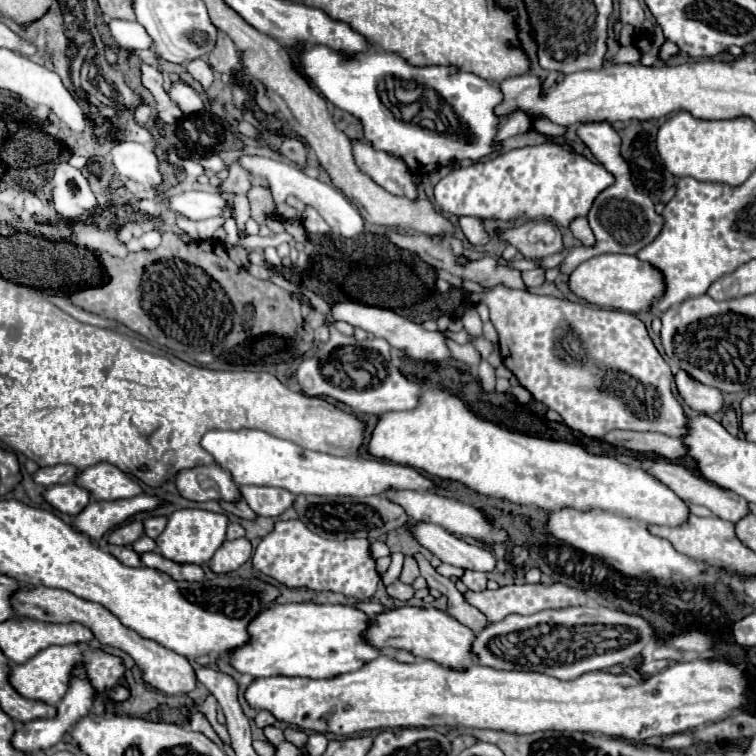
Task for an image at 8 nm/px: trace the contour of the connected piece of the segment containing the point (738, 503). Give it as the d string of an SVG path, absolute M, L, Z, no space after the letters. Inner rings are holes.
M657 458L657 460L645 460L643 466L645 466L645 470L647 470L653 478L659 478L659 482L663 482L667 488L671 488L679 498L689 500L689 502L693 502L693 504L703 504L703 506L707 506L707 508L709 508L715 516L719 516L721 520L737 522L739 518L743 518L743 516L749 512L745 498L737 496L737 494L731 492L731 490L719 488L719 486L713 484L713 482L707 482L707 480L705 480L703 476L699 476L697 472L691 472L691 470L687 470L687 468L683 468L683 466L675 464L675 462L669 462L669 460L665 460L665 458Z

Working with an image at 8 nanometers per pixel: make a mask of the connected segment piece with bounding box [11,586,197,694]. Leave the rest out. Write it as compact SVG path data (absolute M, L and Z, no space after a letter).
M21 586L19 590L15 590L15 594L11 594L11 608L15 610L15 616L27 616L27 618L43 620L43 622L81 622L83 626L91 628L91 632L101 644L127 652L139 666L143 682L147 682L149 686L165 694L187 694L195 688L197 678L193 674L193 666L189 664L185 656L161 646L155 640L143 638L135 630L121 624L121 620L113 616L101 604L83 600L67 590L57 590L57 588L47 588L47 586Z

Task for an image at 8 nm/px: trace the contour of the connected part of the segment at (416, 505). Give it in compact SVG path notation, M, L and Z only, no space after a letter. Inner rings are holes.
M387 490L385 498L391 498L391 502L403 506L403 510L407 510L409 518L417 520L417 522L431 522L431 524L439 524L443 526L445 530L453 532L453 534L463 534L463 536L469 536L469 538L479 538L483 542L505 542L507 540L507 534L505 530L501 528L495 528L481 510L469 506L469 504L463 504L459 500L453 500L453 498L445 498L445 496L439 496L435 492L427 492L423 494L421 490Z

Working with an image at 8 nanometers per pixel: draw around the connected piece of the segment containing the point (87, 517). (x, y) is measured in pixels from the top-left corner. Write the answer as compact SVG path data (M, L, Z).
M135 496L127 500L115 500L115 502L89 502L83 512L75 516L75 530L87 534L93 544L101 540L101 536L111 530L113 526L125 522L137 512L153 510L161 500L155 496Z

